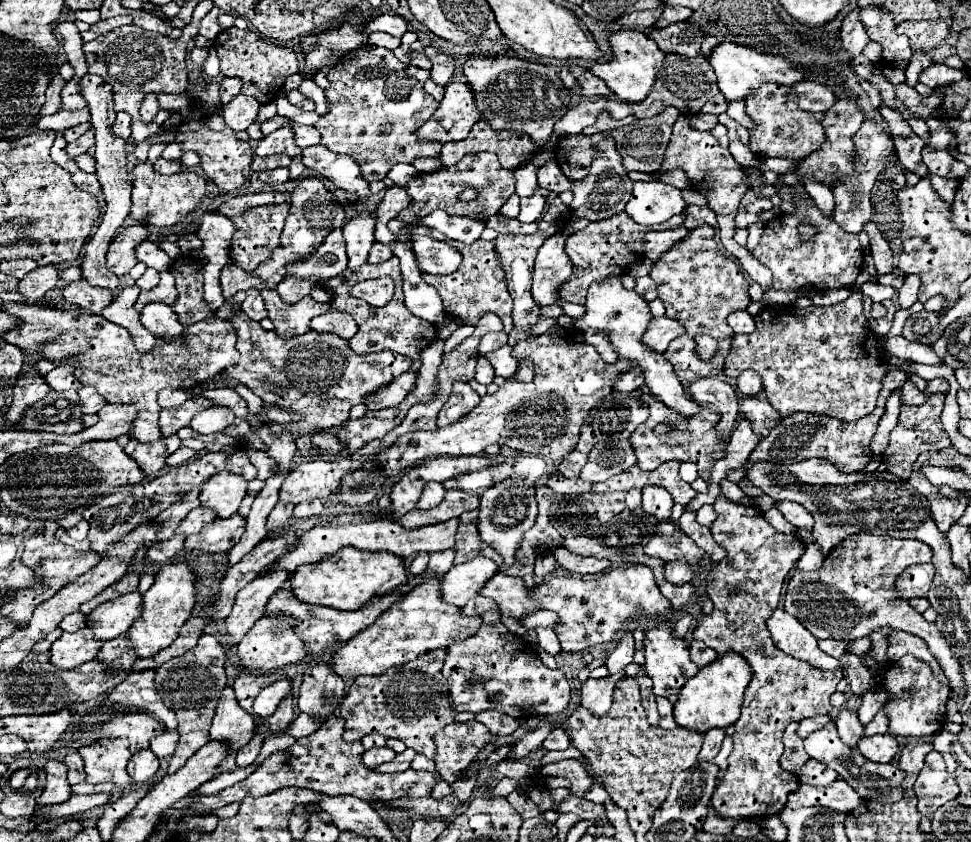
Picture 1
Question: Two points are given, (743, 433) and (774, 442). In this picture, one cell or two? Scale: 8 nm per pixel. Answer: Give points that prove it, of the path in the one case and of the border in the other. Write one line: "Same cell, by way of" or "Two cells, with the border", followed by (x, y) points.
Two cells, with the border (743, 469), (744, 466), (747, 464), (747, 461), (749, 460), (749, 457), (751, 456), (753, 449), (755, 449), (755, 447), (762, 441), (762, 438)

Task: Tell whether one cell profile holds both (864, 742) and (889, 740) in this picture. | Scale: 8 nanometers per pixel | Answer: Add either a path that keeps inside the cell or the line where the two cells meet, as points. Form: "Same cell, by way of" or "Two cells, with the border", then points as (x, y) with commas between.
Same cell, by way of (878, 753)

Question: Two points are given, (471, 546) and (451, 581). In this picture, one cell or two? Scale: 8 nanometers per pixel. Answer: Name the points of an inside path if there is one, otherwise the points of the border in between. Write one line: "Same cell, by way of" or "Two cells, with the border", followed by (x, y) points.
Two cells, with the border (454, 564), (460, 565), (463, 563), (468, 563), (469, 561), (476, 559), (477, 557), (483, 556), (492, 559), (499, 569)

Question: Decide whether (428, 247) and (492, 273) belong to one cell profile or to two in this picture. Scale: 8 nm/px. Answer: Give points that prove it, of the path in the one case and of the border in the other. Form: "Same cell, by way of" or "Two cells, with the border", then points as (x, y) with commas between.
Two cells, with the border (422, 274), (448, 275), (453, 274), (459, 268), (459, 265), (462, 263), (462, 255), (455, 247), (447, 243)

